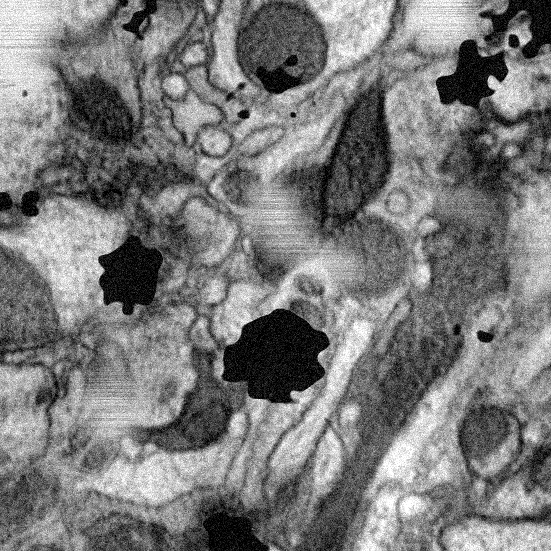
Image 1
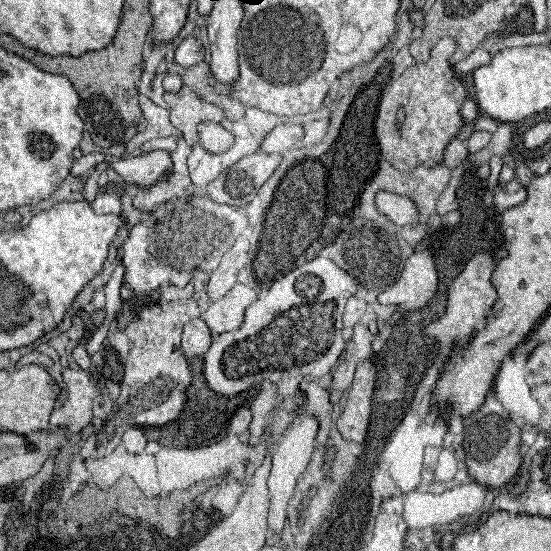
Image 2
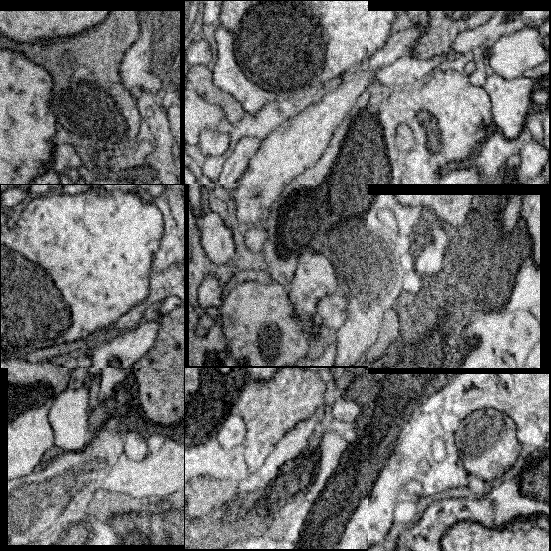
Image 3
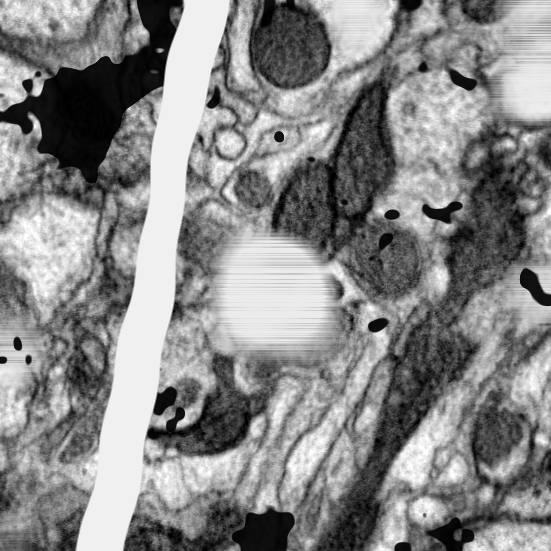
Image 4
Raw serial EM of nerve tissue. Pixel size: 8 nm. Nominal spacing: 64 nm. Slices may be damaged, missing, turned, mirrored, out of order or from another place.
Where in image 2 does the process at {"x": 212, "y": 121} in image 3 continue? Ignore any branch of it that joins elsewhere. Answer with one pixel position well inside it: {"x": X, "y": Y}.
{"x": 187, "y": 111}

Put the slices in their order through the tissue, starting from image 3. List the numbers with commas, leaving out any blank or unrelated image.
3, 1, 4, 2

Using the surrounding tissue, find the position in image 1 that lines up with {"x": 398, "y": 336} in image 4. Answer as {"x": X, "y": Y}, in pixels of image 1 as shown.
{"x": 379, "y": 332}

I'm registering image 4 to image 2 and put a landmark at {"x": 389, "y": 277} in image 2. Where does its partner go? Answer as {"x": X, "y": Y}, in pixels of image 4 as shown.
{"x": 406, "y": 281}

